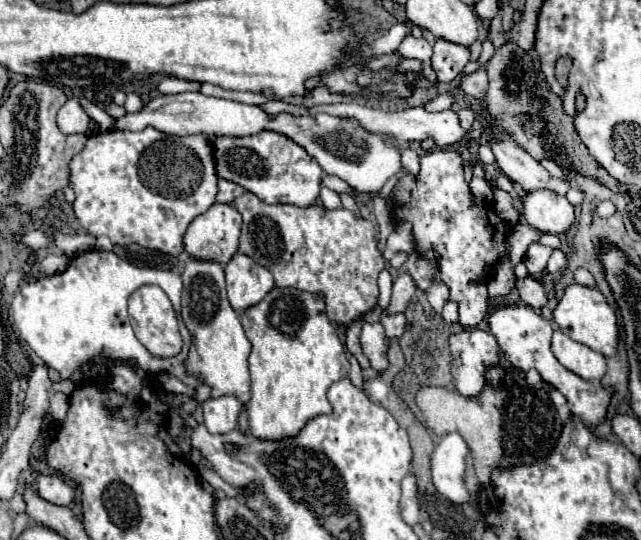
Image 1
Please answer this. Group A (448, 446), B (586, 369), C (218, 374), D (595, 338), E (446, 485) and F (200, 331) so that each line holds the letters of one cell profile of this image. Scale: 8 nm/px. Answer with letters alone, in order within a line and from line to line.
A E
B
C F
D

